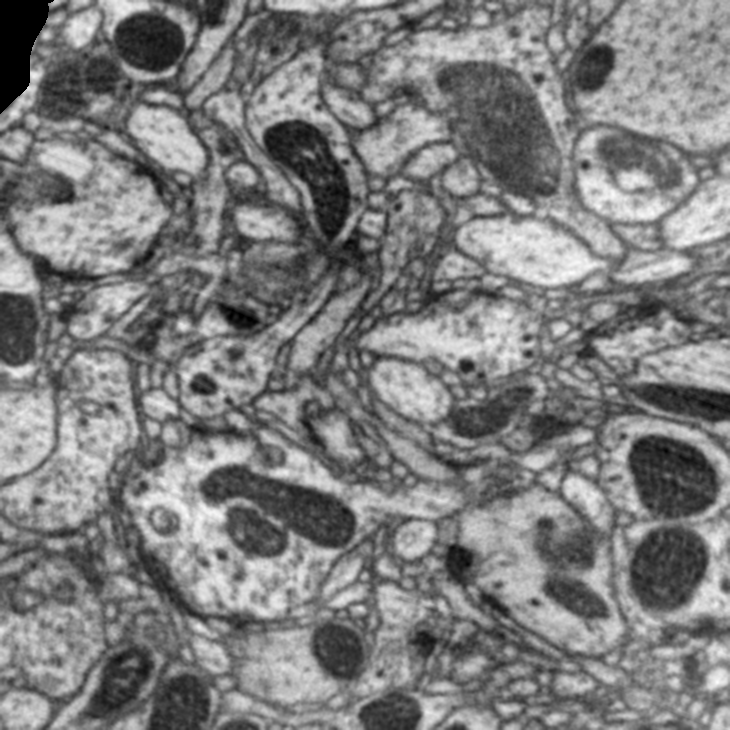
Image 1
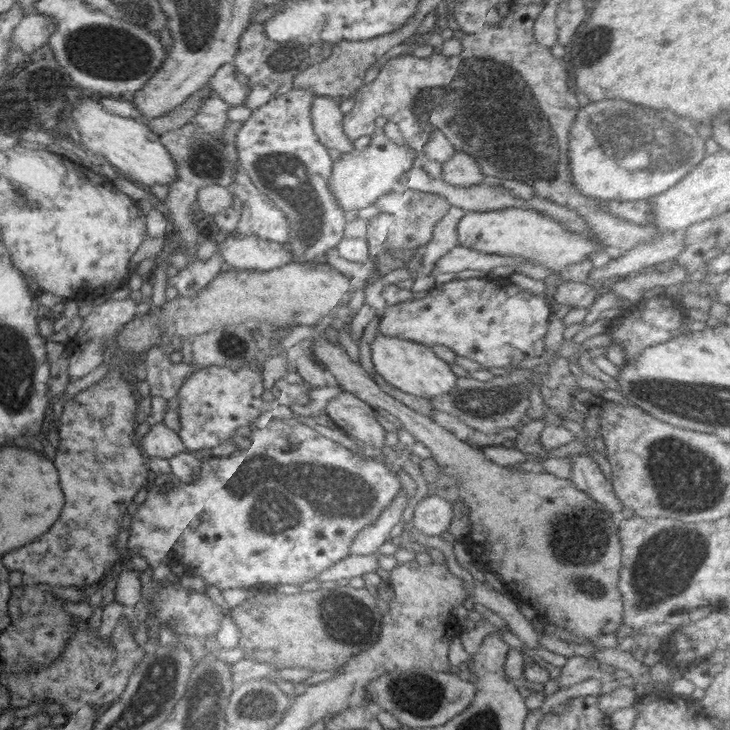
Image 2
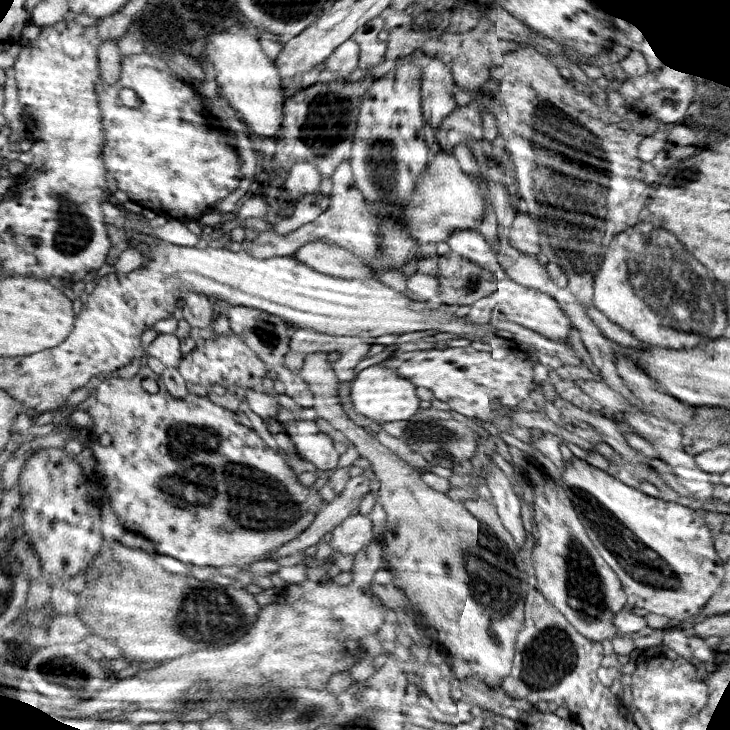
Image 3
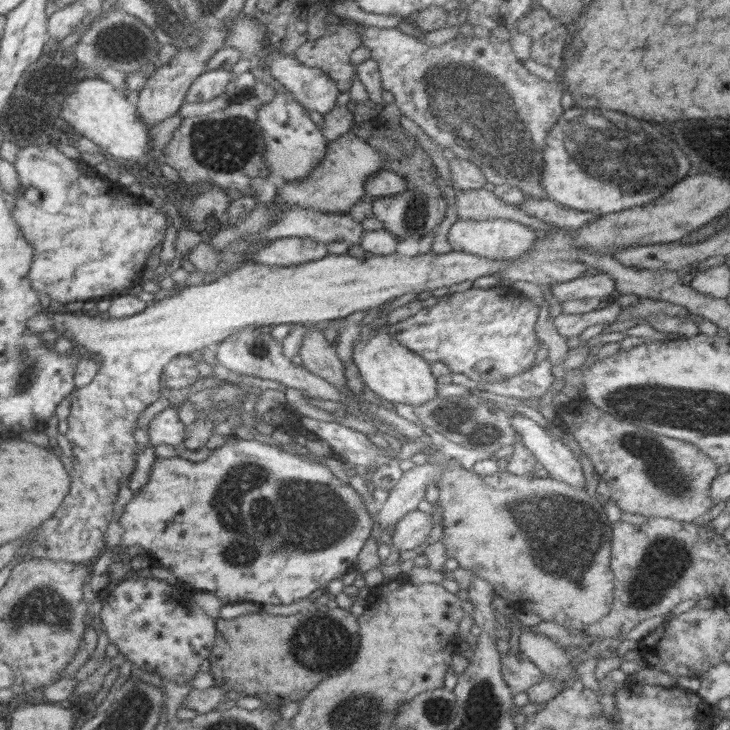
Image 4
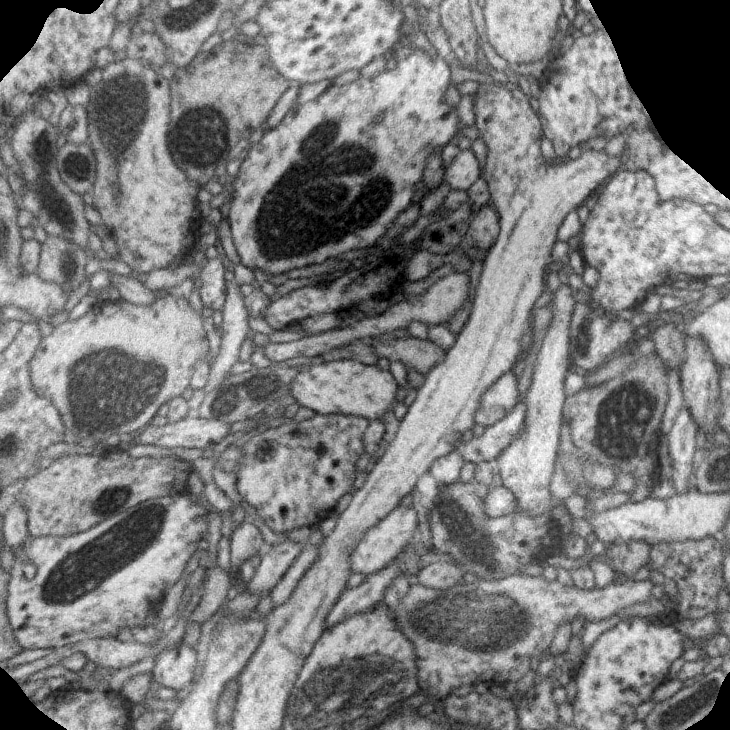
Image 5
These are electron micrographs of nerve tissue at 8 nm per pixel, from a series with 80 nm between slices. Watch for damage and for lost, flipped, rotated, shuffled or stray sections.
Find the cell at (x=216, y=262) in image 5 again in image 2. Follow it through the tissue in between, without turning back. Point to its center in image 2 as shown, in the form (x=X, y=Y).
(x=433, y=515)

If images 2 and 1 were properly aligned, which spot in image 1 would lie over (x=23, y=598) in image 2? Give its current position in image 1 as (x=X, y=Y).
(x=2, y=544)

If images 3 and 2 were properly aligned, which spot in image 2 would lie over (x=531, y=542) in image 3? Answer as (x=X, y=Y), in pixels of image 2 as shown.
(x=610, y=476)

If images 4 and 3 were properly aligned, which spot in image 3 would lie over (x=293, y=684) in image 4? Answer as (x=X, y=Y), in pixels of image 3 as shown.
(x=151, y=647)

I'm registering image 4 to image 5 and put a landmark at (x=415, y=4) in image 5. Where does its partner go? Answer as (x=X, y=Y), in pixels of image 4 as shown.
(x=96, y=579)

